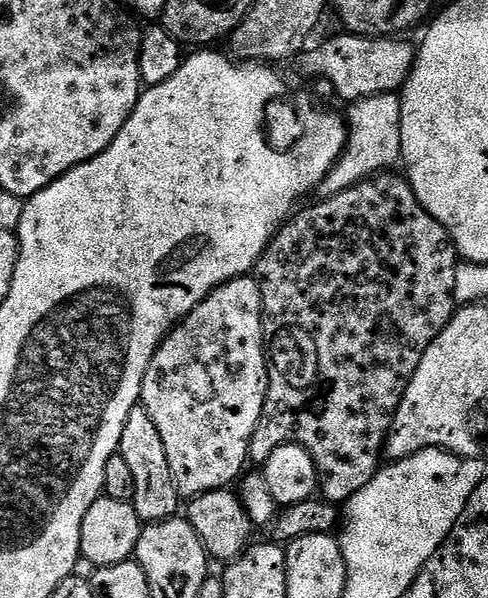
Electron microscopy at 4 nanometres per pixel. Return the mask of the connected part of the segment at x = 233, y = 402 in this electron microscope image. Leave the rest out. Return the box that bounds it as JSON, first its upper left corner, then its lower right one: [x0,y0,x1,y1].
[141,276,266,498]

